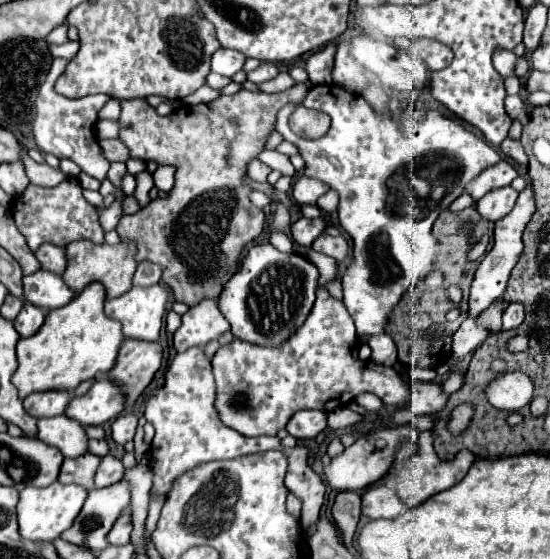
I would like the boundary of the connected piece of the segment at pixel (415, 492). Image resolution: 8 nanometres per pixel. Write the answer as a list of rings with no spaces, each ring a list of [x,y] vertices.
[[[424,430],[420,432],[420,438],[418,438],[418,456],[410,458],[410,462],[404,464],[404,468],[398,472],[398,480],[396,480],[396,492],[398,496],[404,500],[404,504],[408,508],[414,508],[418,504],[422,504],[424,500],[428,500],[430,496],[442,492],[442,490],[448,490],[450,486],[454,486],[466,472],[468,468],[472,466],[476,460],[476,456],[469,450],[467,452],[458,452],[454,460],[450,462],[442,462],[438,456],[436,456],[436,450],[432,446],[432,432],[430,430]]]

